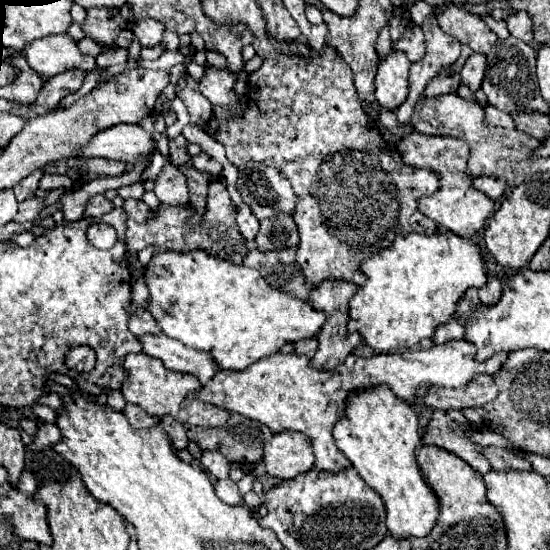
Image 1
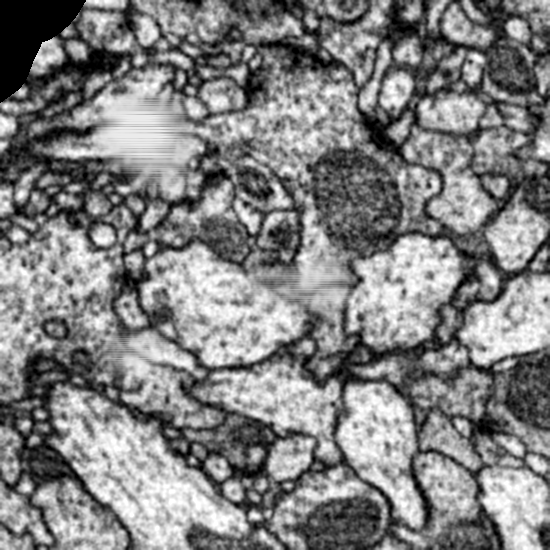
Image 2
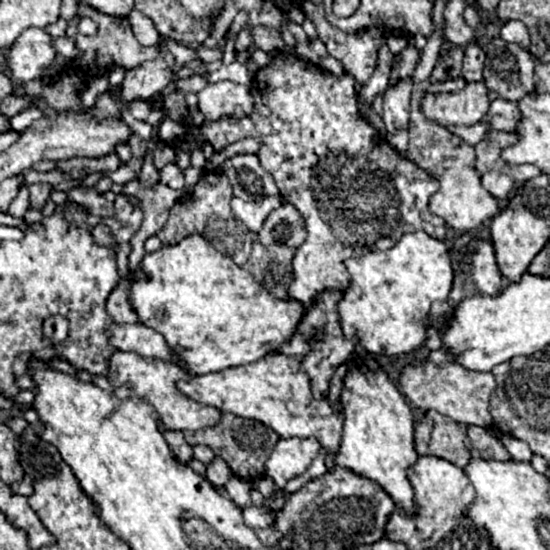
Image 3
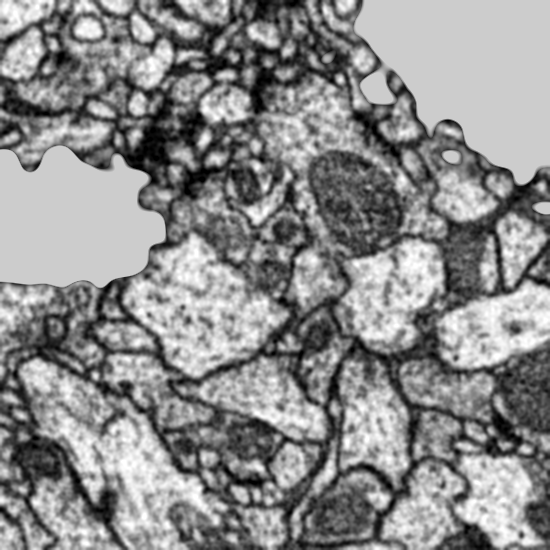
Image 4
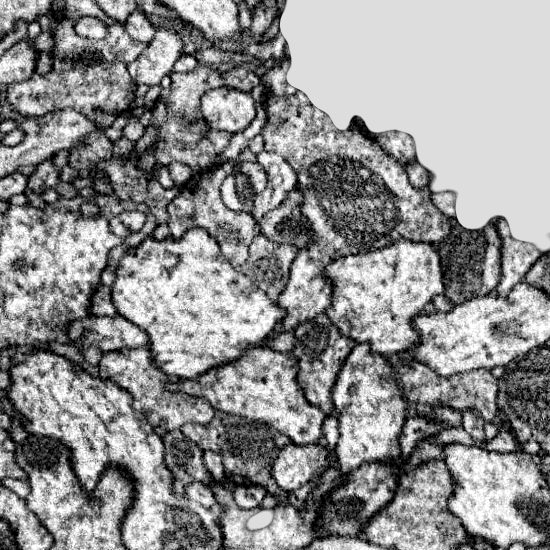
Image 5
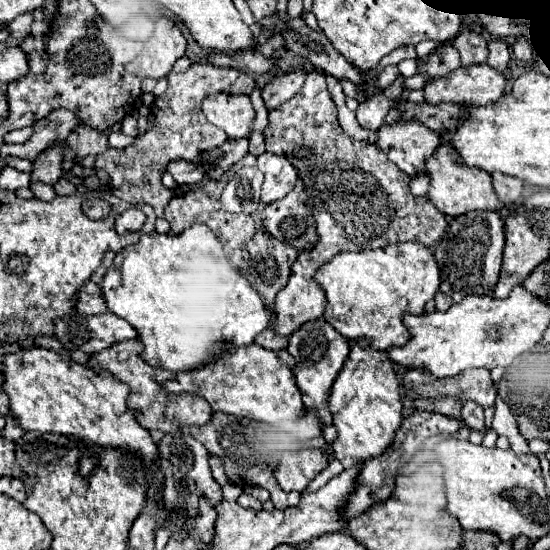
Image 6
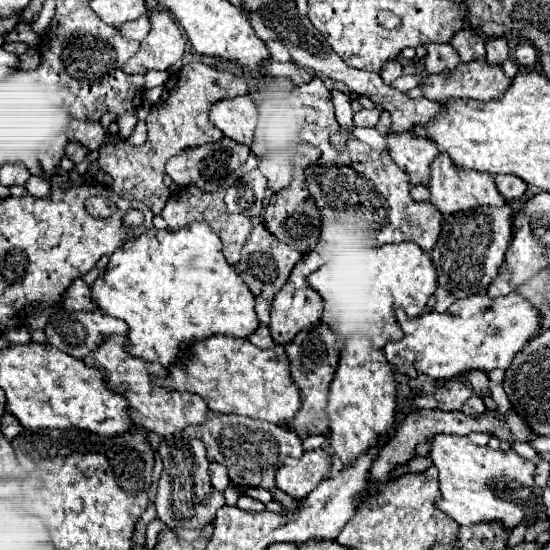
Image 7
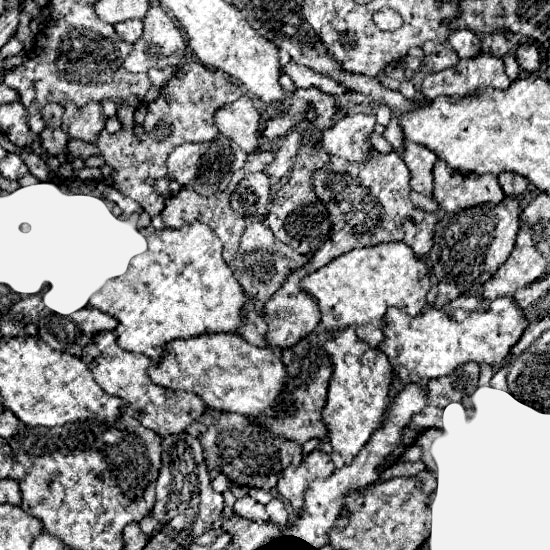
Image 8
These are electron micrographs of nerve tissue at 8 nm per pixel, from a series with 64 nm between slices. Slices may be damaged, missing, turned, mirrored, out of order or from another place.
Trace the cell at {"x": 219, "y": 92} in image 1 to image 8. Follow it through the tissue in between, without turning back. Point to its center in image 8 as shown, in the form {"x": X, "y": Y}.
{"x": 239, "y": 121}

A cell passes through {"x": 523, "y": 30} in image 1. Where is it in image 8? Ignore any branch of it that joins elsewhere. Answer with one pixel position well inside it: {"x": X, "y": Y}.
{"x": 528, "y": 56}

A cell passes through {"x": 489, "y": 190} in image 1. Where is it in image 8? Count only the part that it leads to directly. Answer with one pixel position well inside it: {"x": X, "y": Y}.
{"x": 513, "y": 187}

